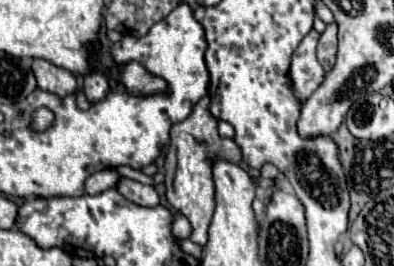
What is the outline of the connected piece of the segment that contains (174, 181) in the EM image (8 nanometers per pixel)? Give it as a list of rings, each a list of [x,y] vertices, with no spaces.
[[[203,96],[199,106],[193,108],[191,116],[185,118],[183,122],[175,124],[171,128],[171,144],[165,156],[165,188],[167,188],[167,202],[181,212],[189,222],[191,222],[191,236],[189,240],[205,248],[207,244],[207,230],[209,222],[215,210],[215,190],[211,182],[211,156],[221,156],[229,162],[239,164],[243,154],[241,148],[233,138],[221,138],[217,134],[217,118],[209,112],[209,98]]]

